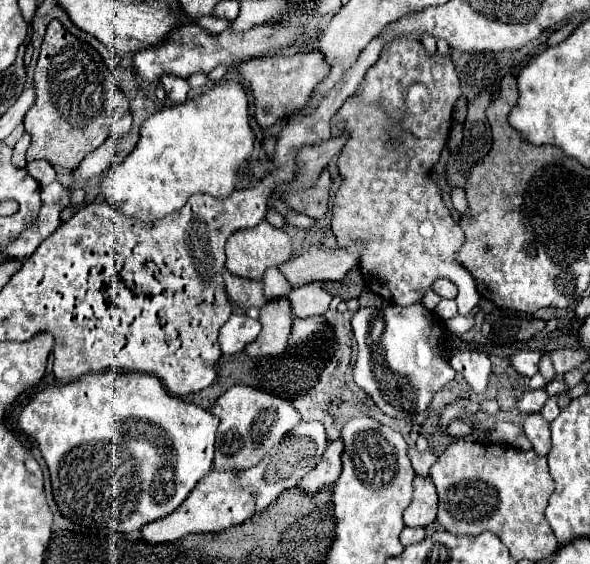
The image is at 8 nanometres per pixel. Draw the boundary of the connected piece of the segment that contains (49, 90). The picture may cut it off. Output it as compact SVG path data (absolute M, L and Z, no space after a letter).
M57 19L47 25L33 87L35 103L23 119L25 131L31 135L26 161L45 159L55 167L73 171L77 163L109 139L109 119L113 117L113 111L127 109L127 99L101 55L95 55L87 43L65 31Z

